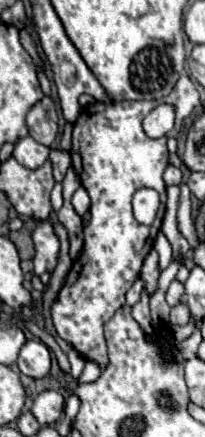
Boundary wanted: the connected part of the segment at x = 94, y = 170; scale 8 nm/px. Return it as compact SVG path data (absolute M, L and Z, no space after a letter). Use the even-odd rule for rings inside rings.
M94 102L92 106L82 108L76 124L74 124L74 138L72 138L72 166L86 188L92 204L90 204L90 218L84 226L84 250L80 258L74 262L64 288L60 290L56 302L52 304L52 320L56 326L56 332L60 338L70 342L84 358L96 360L102 368L108 362L106 356L106 340L104 340L104 324L114 316L118 308L124 304L124 294L128 288L136 282L140 274L140 266L144 262L144 256L152 250L154 238L160 230L162 219L165 214L165 203L167 199L166 184L162 180L162 174L168 166L168 138L146 138L142 132L142 118L148 114L148 102ZM140 188L152 188L156 190L161 198L156 219L152 226L138 224L132 214L132 196Z

